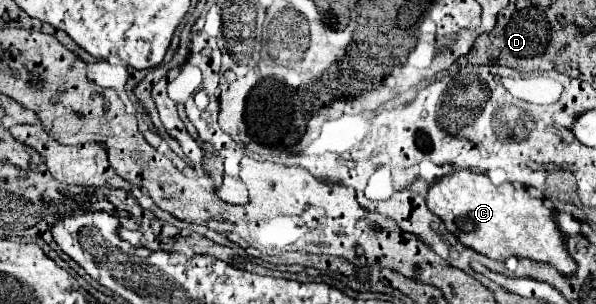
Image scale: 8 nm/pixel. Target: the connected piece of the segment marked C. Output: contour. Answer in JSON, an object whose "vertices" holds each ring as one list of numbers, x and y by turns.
{"vertices":[[455,170,429,186,427,208,437,214,447,230,457,234,465,246,489,258,505,260,517,254,535,262,549,262,563,274,575,272,575,262,565,250,563,234,553,220,551,206,541,198,531,198,525,188,517,188,511,182,495,186,483,172]]}

